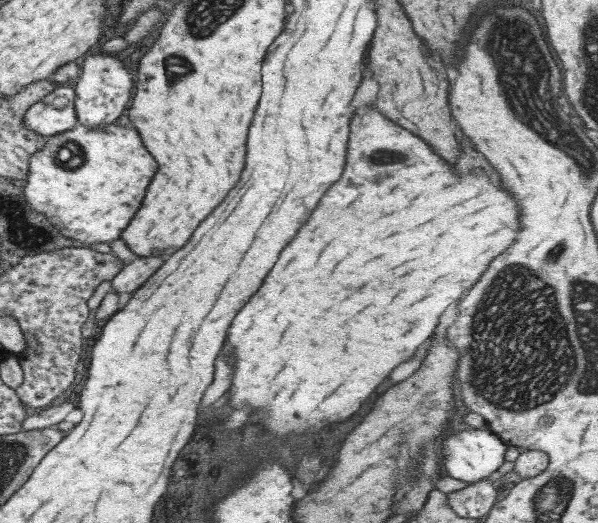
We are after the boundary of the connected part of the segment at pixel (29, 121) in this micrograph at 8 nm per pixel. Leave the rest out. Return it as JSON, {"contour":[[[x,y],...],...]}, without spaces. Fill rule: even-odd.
{"contour":[[[71,84],[55,86],[50,94],[29,106],[23,115],[23,127],[43,137],[70,130],[77,122],[74,99]]]}

